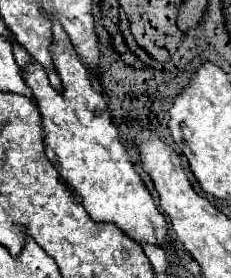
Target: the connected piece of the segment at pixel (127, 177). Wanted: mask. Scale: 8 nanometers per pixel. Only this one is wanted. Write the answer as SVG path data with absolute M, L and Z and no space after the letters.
M52 18L52 24L54 44L50 52L56 72L62 78L64 92L56 92L50 86L46 70L36 62L30 62L28 68L22 72L26 84L34 92L42 116L46 156L60 172L60 176L68 182L68 186L82 196L82 204L94 222L116 224L138 244L146 242L160 248L168 246L170 236L166 230L166 220L156 208L142 178L134 170L128 152L118 138L118 130L112 124L104 96L92 88L88 72L80 64L80 58L62 24L56 18Z

